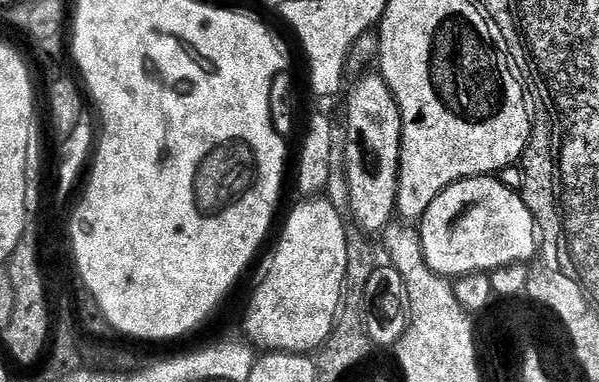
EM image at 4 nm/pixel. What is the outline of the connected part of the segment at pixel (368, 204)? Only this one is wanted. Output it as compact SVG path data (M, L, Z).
M373 74L373 76L365 76L362 78L361 81L358 82L357 85L354 86L353 89L350 90L349 105L347 105L345 108L345 184L347 187L349 187L349 212L350 213L348 212L348 215L351 217L351 220L352 220L351 215L353 215L354 222L358 224L358 225L357 224L354 224L354 225L356 225L356 227L360 229L362 233L370 234L369 232L377 232L377 234L381 234L381 233L384 233L385 229L388 228L390 224L394 223L395 213L397 210L397 179L399 178L400 165L401 165L401 111L399 110L399 106L397 105L397 100L391 94L391 90L387 86L387 82L385 81L384 78L382 78L381 75Z

